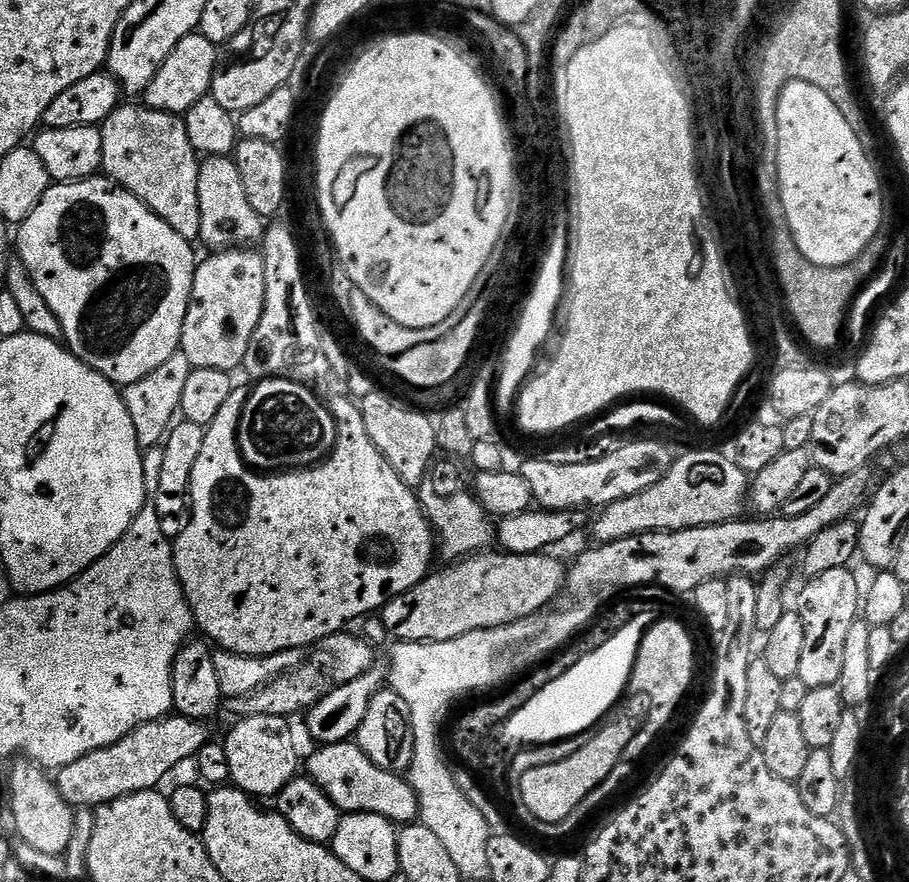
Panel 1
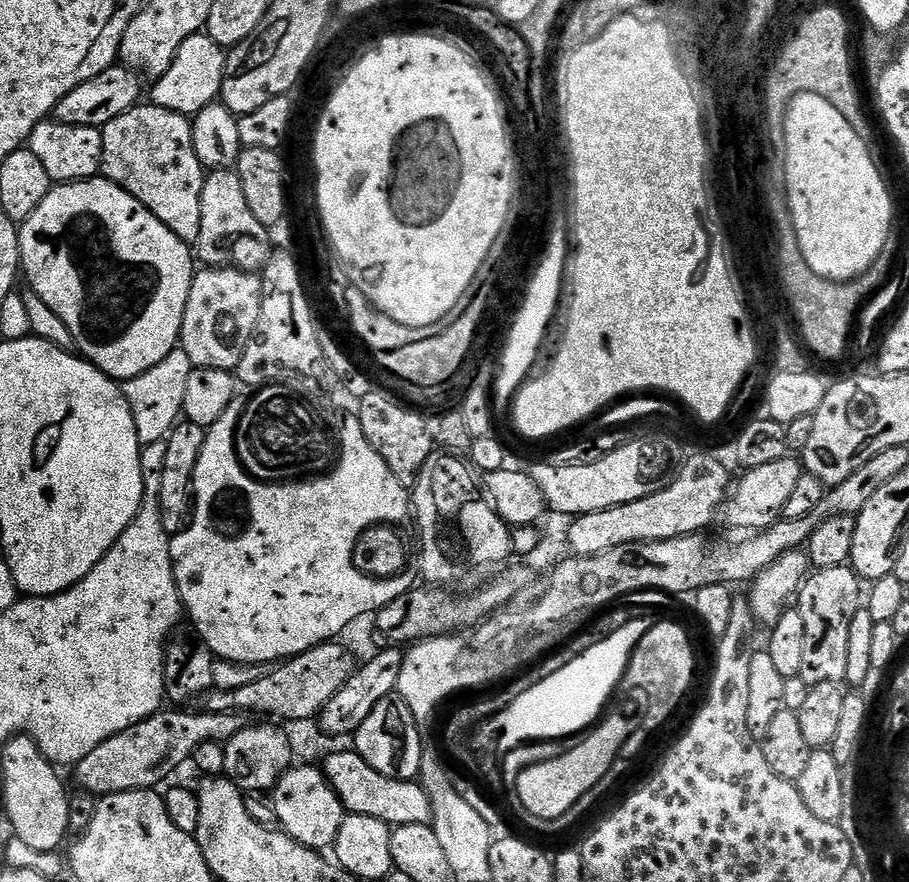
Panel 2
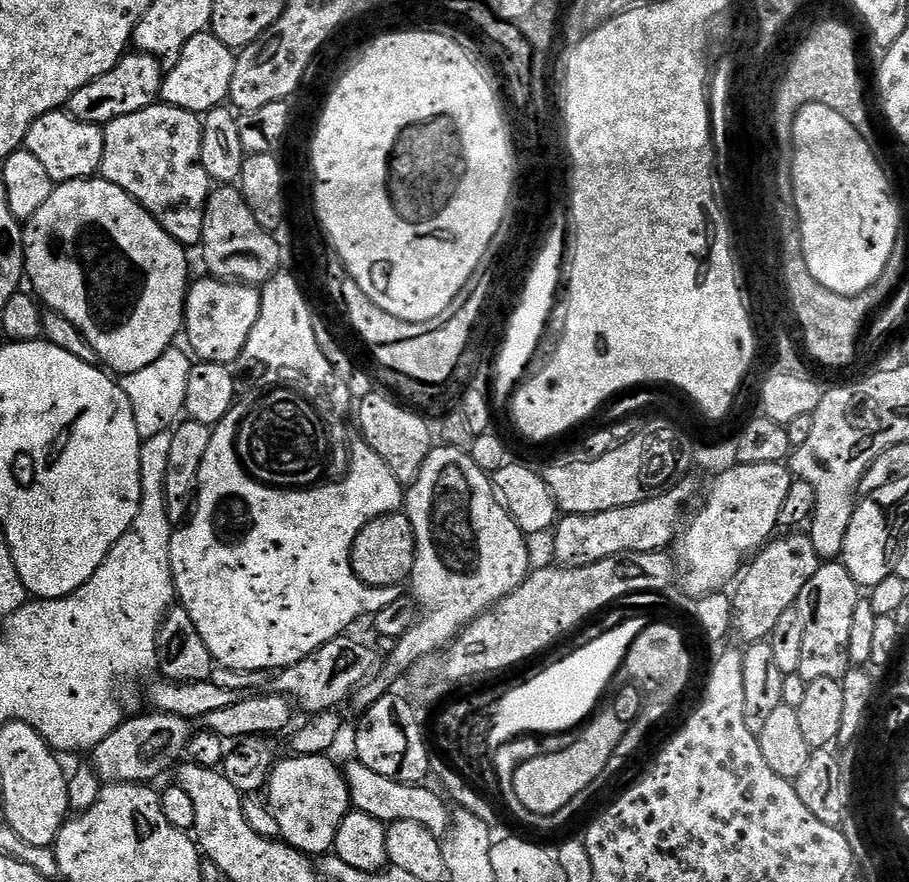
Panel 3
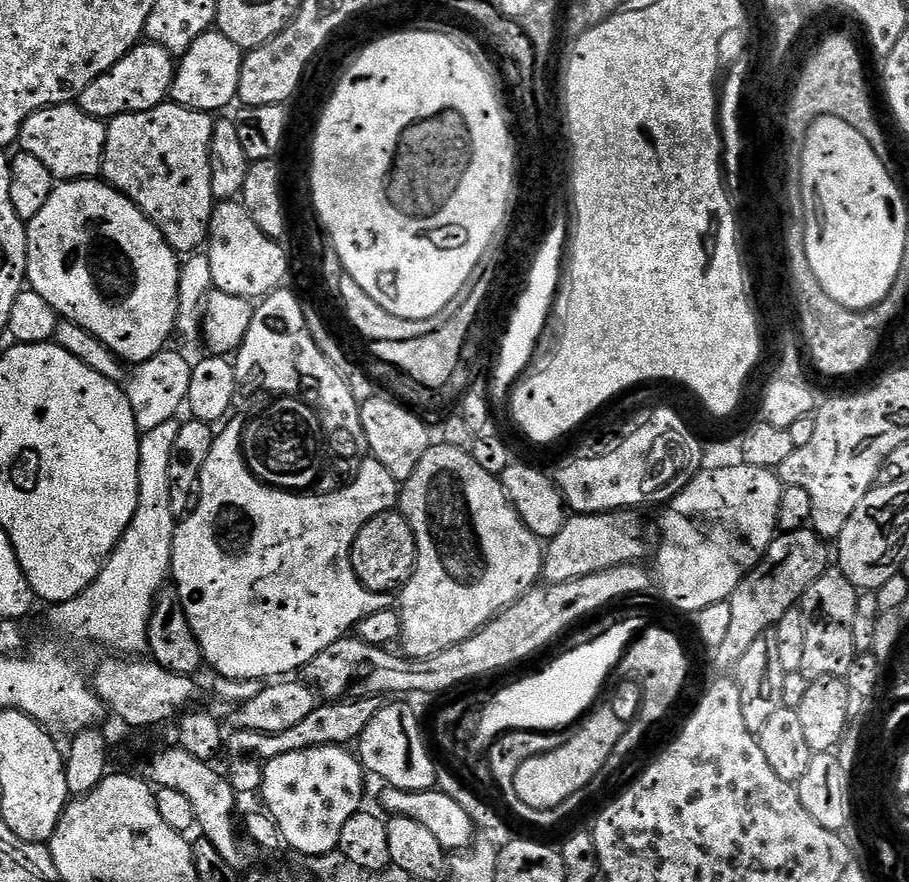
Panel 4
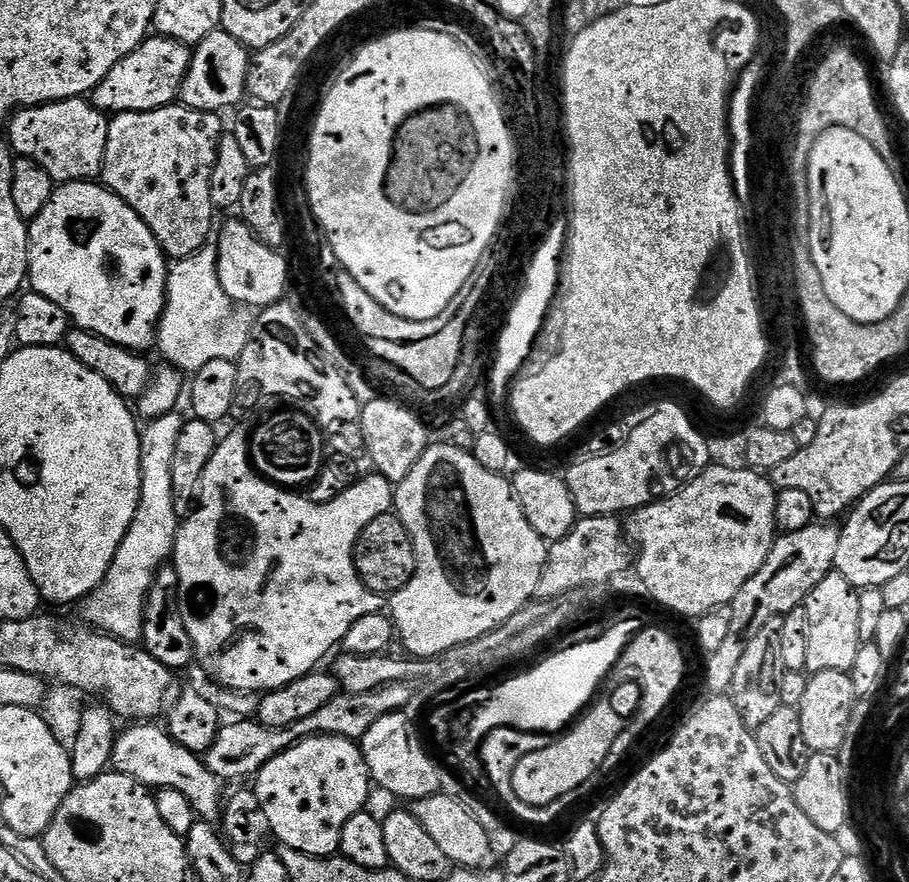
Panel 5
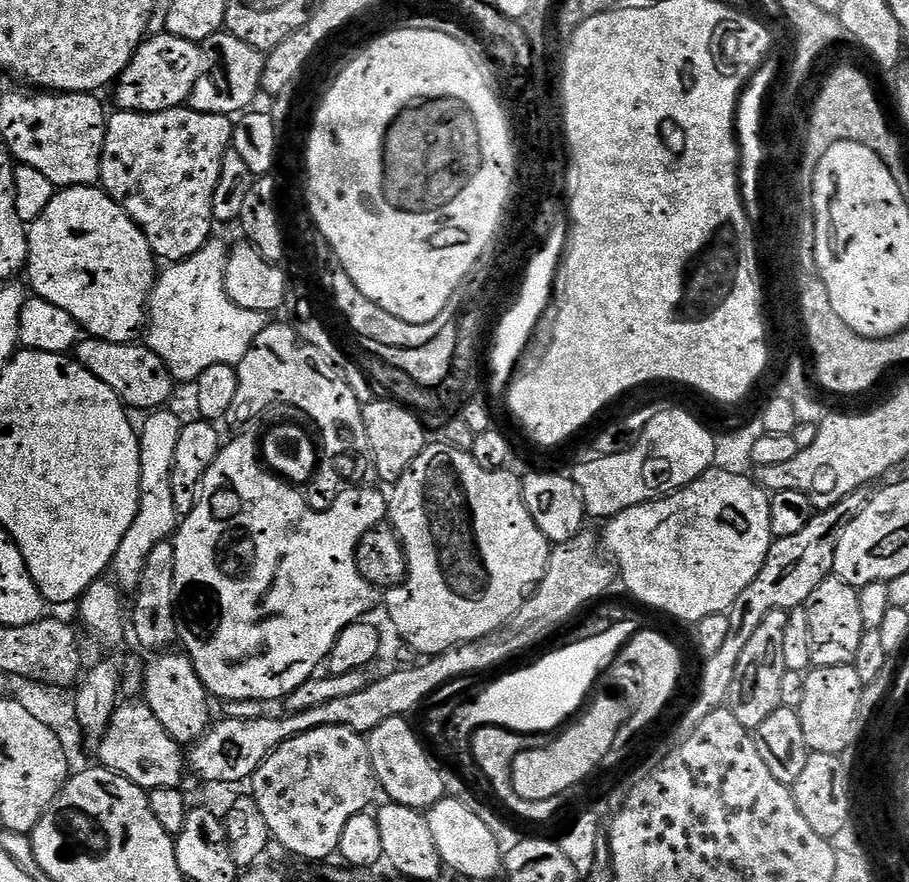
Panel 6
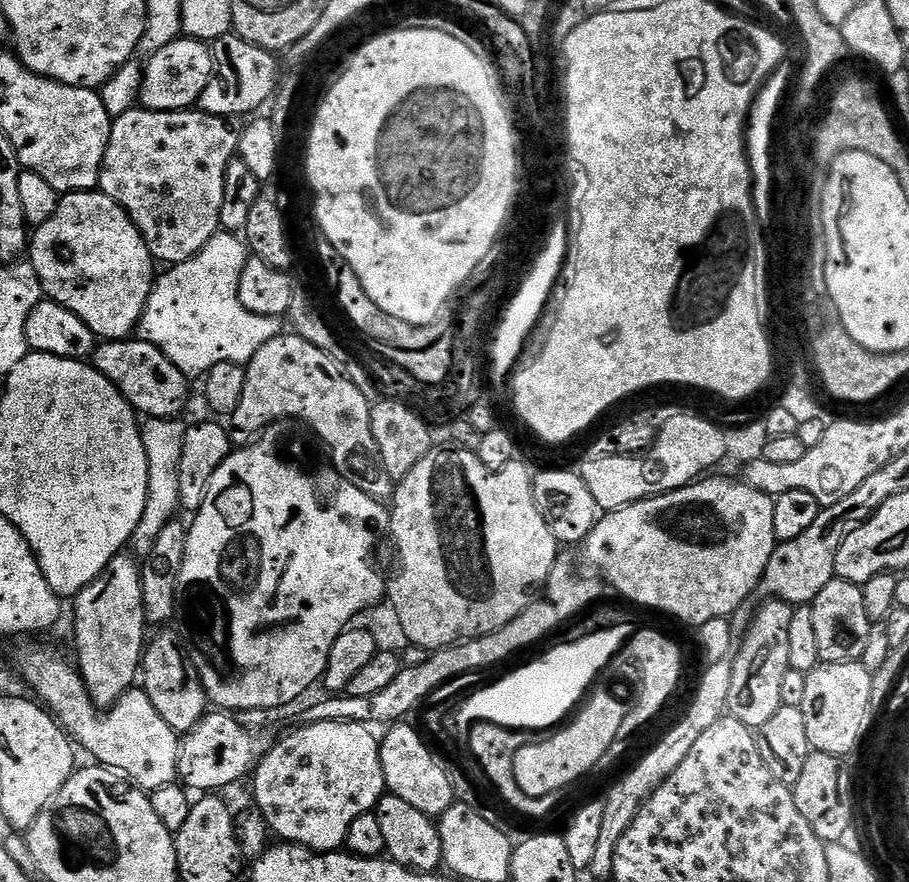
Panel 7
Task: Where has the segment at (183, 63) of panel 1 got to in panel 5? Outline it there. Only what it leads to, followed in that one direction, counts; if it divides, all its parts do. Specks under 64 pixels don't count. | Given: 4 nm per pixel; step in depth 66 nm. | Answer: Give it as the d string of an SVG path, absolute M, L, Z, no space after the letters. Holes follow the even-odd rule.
M222 30L211 32L203 42L195 45L188 73L180 87L179 103L203 112L223 113L224 108L235 109L248 90L249 63L249 49L240 44L238 38L230 38L230 34Z

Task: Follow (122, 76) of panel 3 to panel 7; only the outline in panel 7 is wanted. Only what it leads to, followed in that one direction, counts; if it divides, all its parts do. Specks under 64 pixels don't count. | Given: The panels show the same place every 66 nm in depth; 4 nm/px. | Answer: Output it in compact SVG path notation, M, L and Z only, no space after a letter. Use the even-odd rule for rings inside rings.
M177 38L155 49L142 68L138 104L149 112L183 112L199 105L202 90L212 77L212 50L205 41Z

